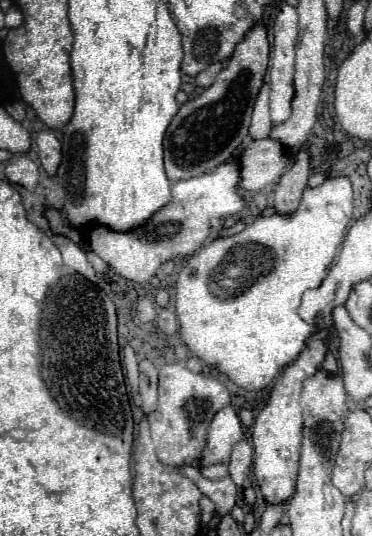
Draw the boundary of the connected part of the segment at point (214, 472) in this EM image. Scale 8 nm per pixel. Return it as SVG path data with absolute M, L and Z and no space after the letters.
M212 464L212 466L200 468L200 472L202 472L202 476L206 476L210 480L218 480L218 478L228 476L228 466L226 464Z

